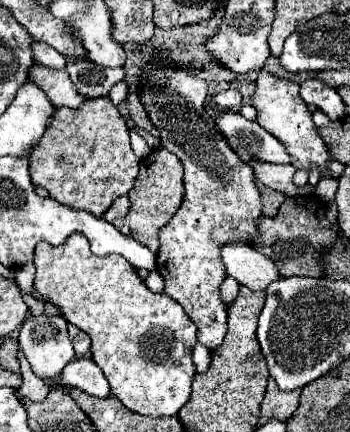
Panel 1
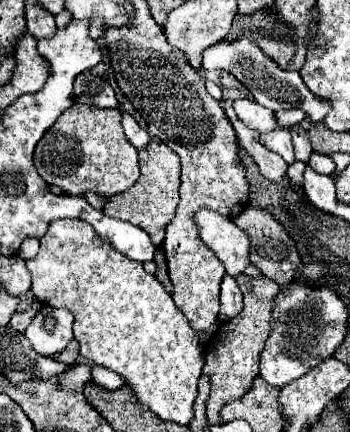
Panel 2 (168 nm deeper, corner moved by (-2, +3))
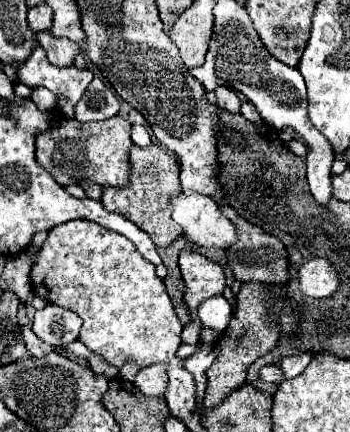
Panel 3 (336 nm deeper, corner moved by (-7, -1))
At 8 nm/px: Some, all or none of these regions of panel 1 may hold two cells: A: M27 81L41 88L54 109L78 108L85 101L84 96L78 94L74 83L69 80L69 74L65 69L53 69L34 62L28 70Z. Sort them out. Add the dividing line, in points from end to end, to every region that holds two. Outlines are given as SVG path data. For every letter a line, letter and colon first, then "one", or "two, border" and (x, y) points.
A: one

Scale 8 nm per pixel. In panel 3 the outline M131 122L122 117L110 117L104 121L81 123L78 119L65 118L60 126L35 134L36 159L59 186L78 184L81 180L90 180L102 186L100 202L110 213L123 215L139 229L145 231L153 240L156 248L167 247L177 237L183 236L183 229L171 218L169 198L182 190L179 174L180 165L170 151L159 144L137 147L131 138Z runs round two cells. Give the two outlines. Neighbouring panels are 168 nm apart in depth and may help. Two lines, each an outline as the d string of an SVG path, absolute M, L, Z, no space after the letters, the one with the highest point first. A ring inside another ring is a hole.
M119 116L89 123L65 118L57 128L35 134L36 159L64 188L81 180L94 181L99 186L121 188L130 181L129 152L134 146L131 129L131 122Z
M159 144L143 148L134 145L129 152L129 158L131 162L130 181L121 188L102 186L100 202L110 213L125 216L139 229L145 231L153 240L156 248L167 247L177 237L183 236L183 229L171 218L169 205L169 198L182 190L179 181L179 162L170 151Z

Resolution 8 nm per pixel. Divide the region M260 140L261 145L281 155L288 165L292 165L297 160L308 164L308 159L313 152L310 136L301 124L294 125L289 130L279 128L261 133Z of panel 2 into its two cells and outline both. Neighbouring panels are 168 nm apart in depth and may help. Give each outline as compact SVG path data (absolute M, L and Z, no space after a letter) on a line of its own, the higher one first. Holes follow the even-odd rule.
M301 124L294 125L289 130L293 139L296 159L308 164L308 159L313 150L307 130Z
M279 128L267 133L261 133L260 140L261 145L264 145L266 149L281 155L286 164L292 165L294 161L297 161L290 130Z

